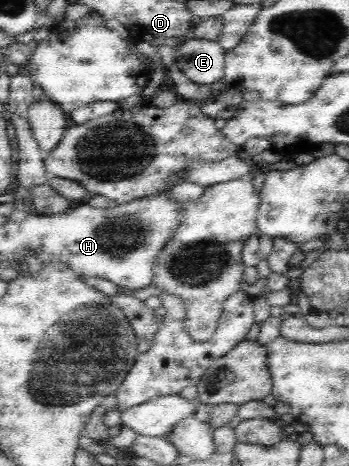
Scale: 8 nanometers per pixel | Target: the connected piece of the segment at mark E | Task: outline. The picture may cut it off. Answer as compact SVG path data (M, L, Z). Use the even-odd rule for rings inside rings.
M196 38L188 40L178 49L178 58L175 63L180 68L181 73L199 87L211 87L215 82L222 83L225 72L225 49L218 41L198 40Z

